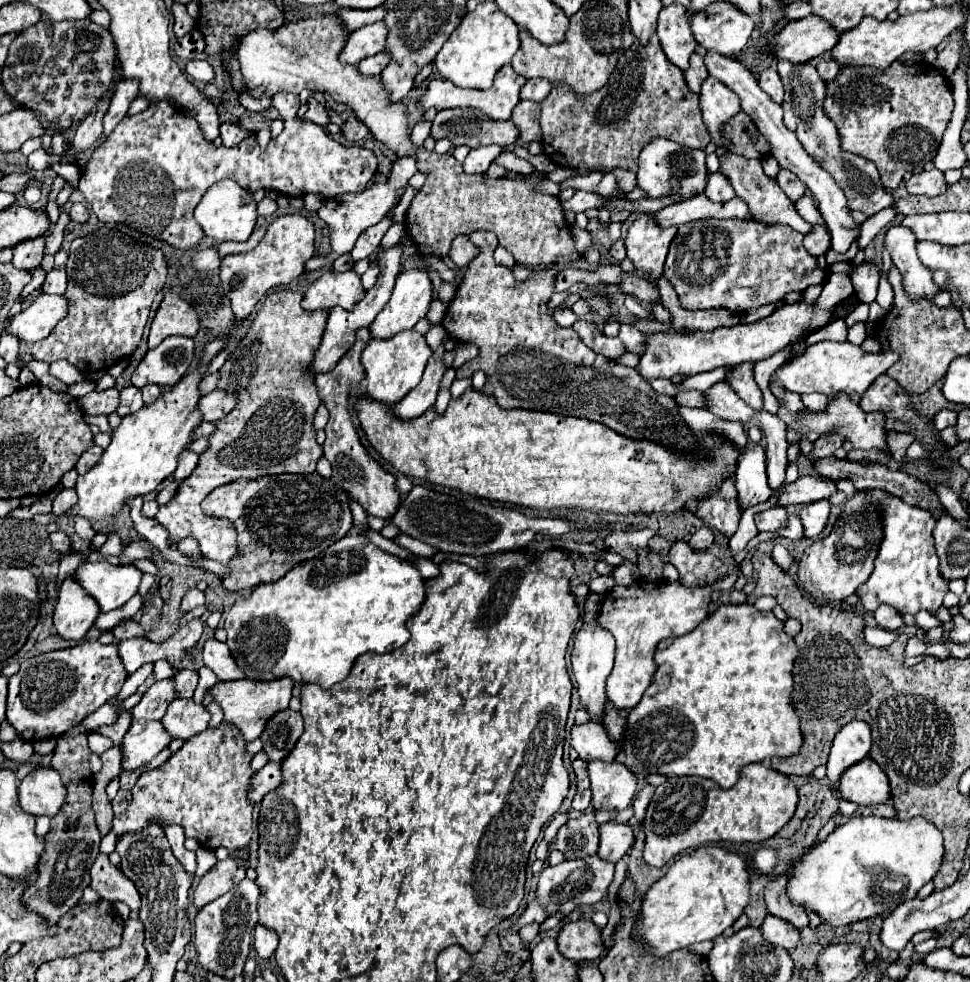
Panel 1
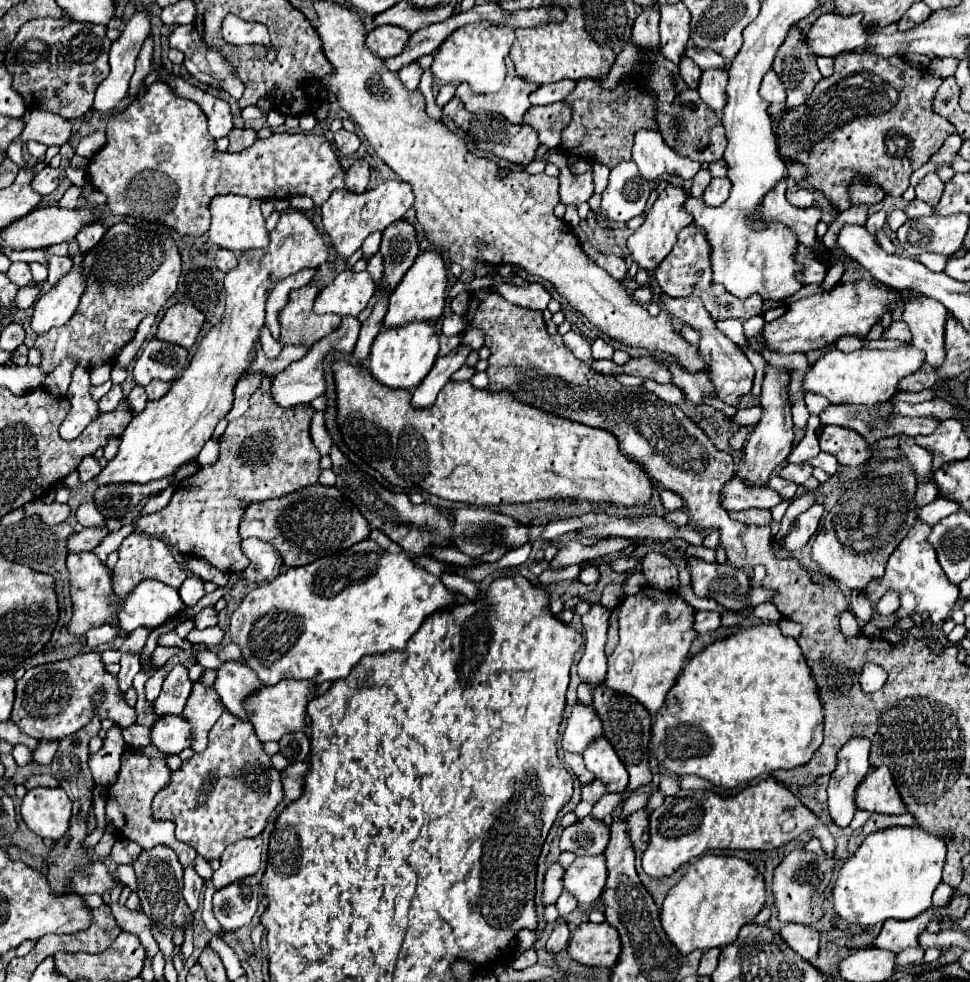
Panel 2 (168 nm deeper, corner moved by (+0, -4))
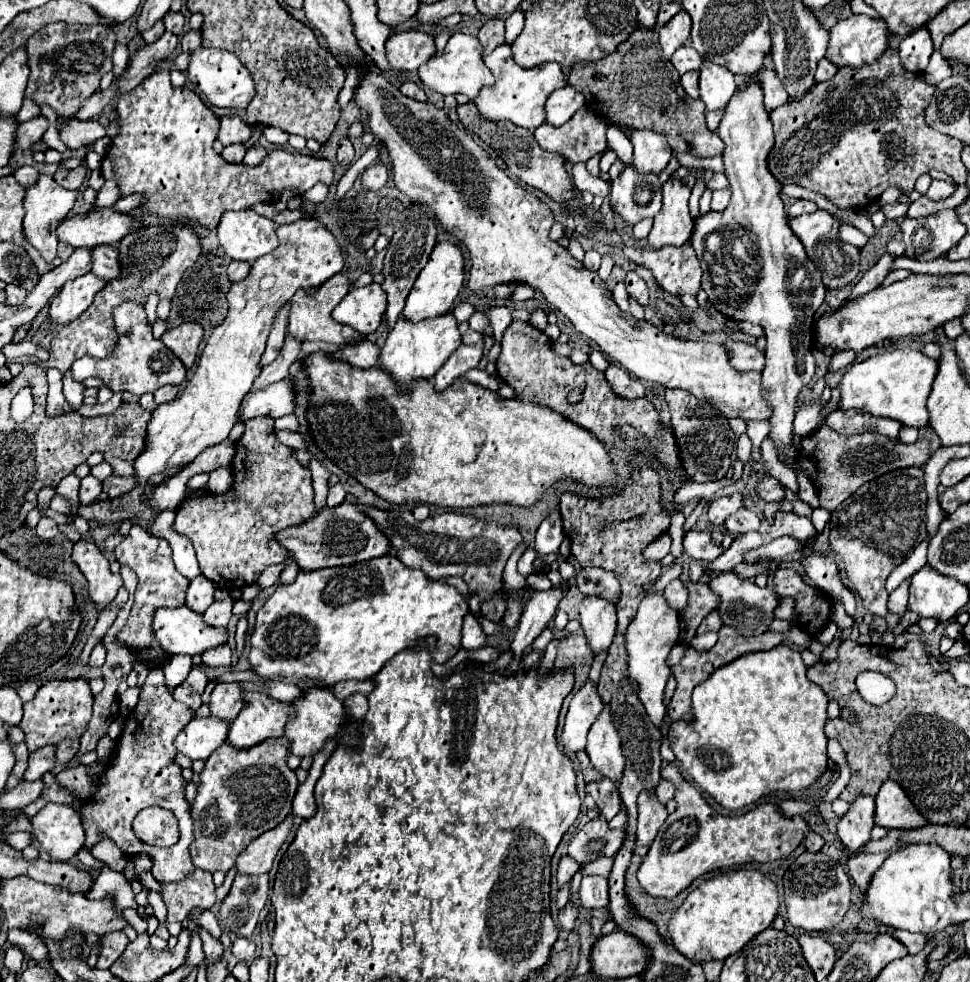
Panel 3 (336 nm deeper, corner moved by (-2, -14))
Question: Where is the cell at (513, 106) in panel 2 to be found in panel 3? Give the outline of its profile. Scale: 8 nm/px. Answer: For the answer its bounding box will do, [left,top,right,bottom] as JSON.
[474,44,566,130]

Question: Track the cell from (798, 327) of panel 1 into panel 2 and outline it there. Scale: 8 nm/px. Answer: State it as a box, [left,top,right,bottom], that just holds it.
[748,280,894,354]

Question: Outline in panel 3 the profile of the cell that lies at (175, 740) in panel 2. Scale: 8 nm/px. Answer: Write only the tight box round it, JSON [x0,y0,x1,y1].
[176,718,230,760]

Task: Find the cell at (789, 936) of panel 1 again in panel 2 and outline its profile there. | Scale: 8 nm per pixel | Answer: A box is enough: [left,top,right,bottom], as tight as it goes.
[778,924,818,962]

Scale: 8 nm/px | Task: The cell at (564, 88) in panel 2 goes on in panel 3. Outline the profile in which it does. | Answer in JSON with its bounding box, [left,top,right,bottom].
[546,86,584,126]

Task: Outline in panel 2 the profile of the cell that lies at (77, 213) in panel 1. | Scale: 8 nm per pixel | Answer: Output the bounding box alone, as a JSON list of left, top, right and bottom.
[76,222,106,252]

